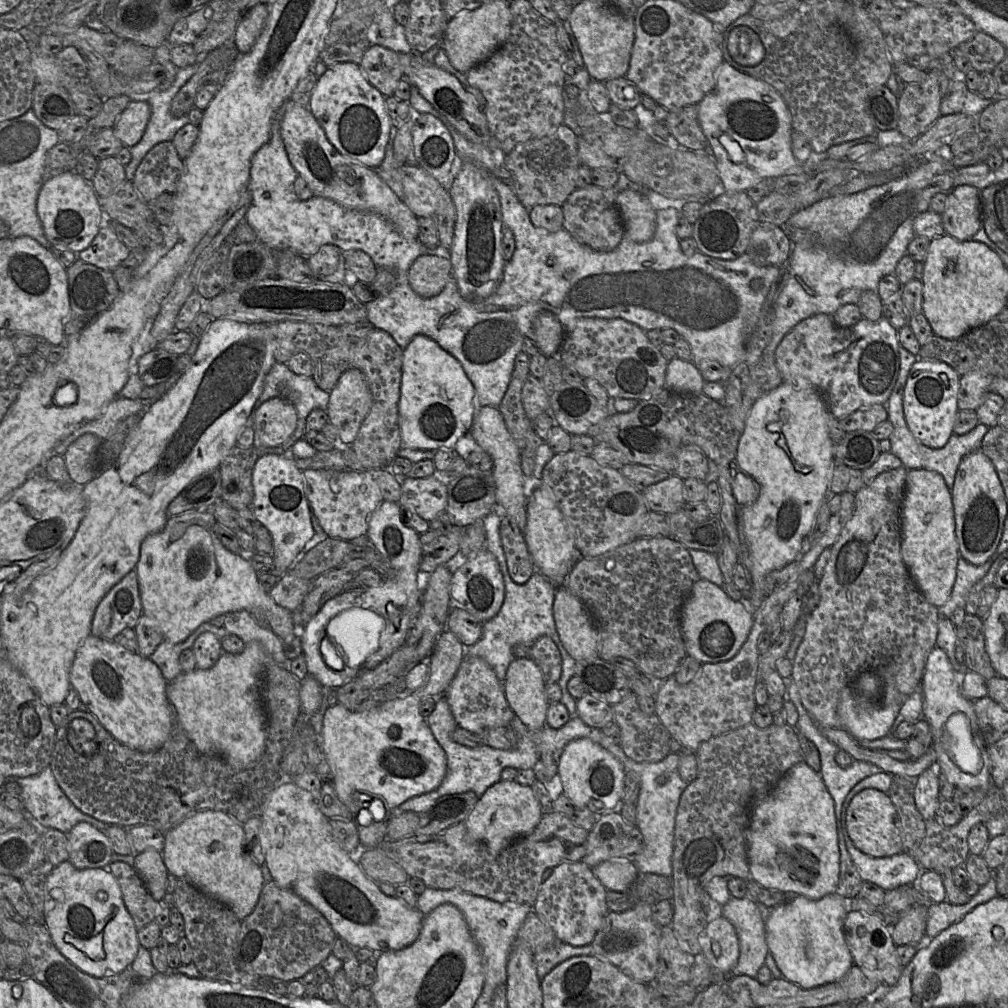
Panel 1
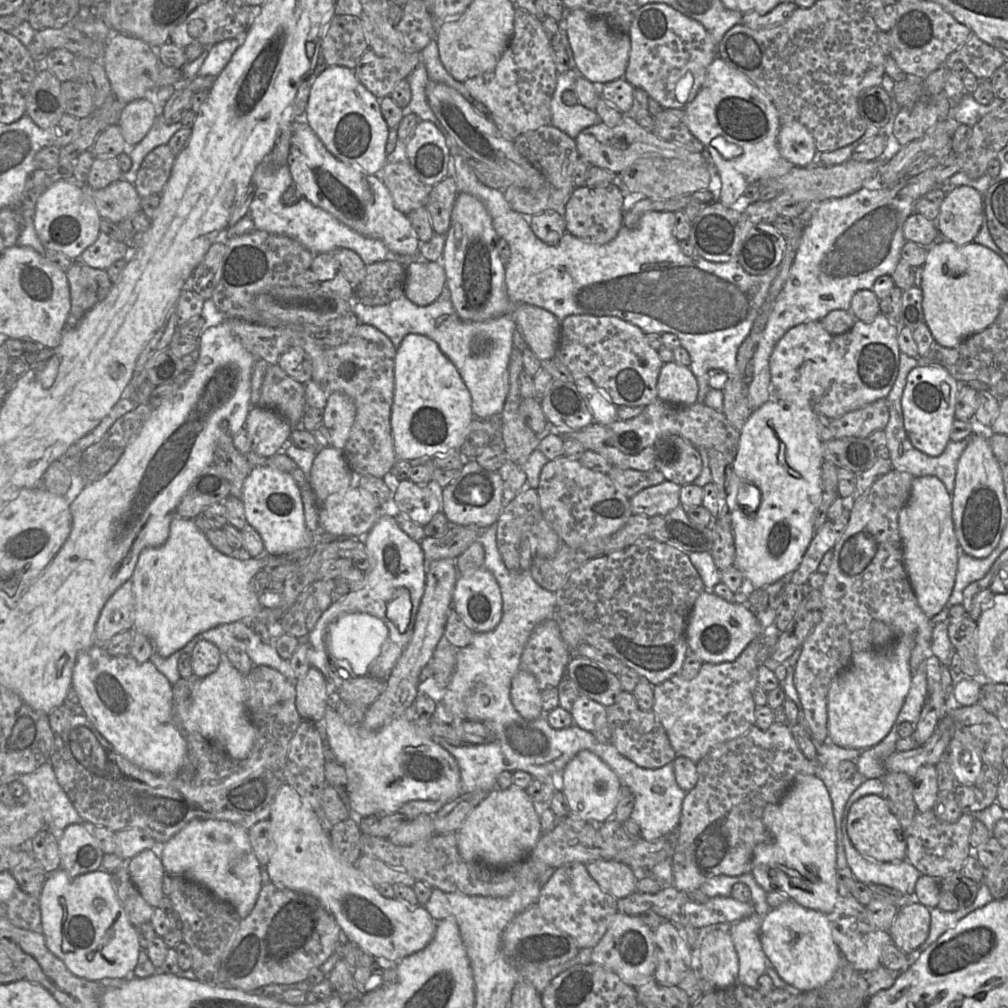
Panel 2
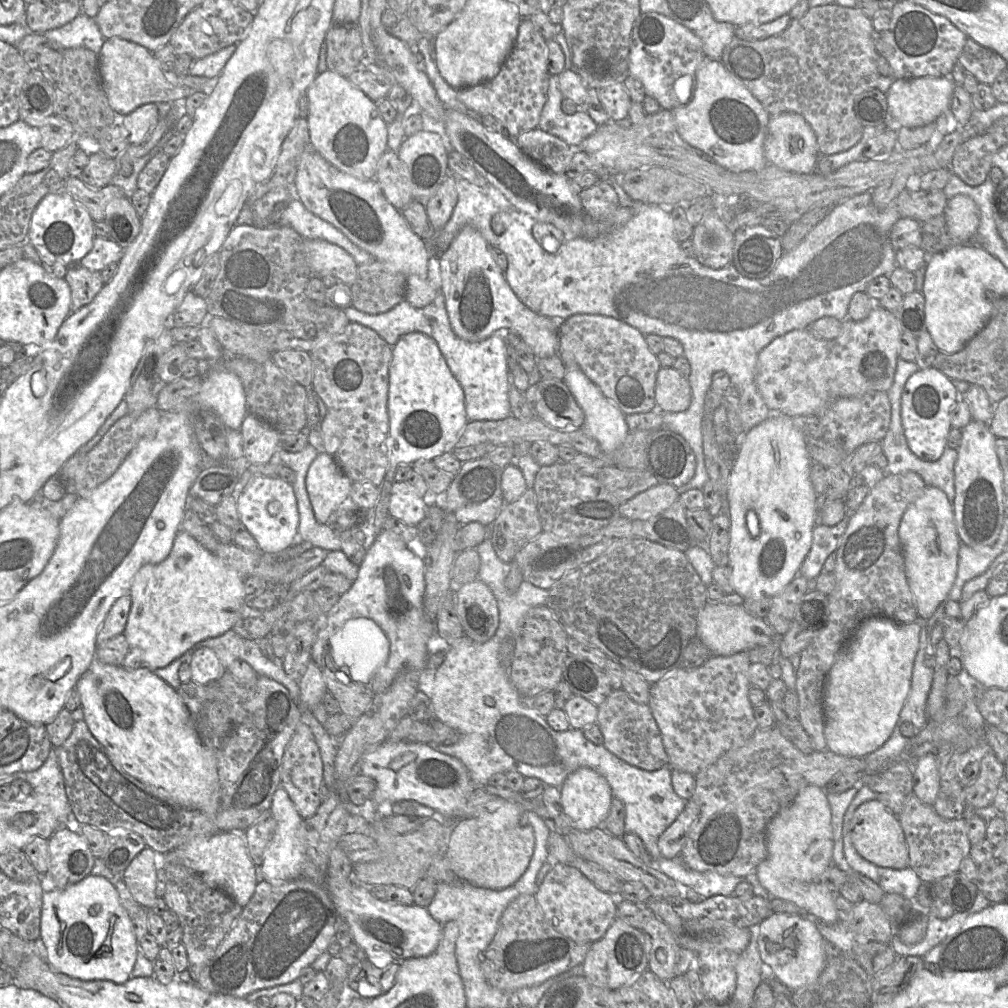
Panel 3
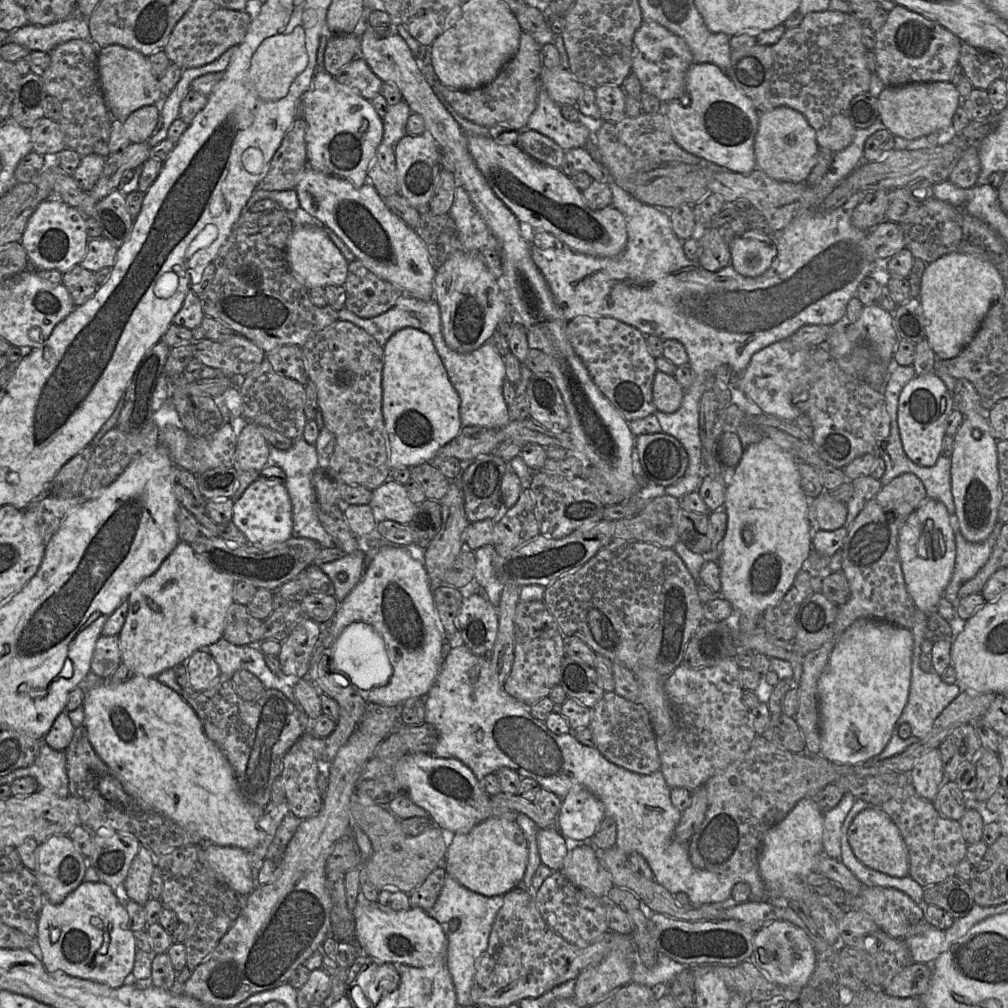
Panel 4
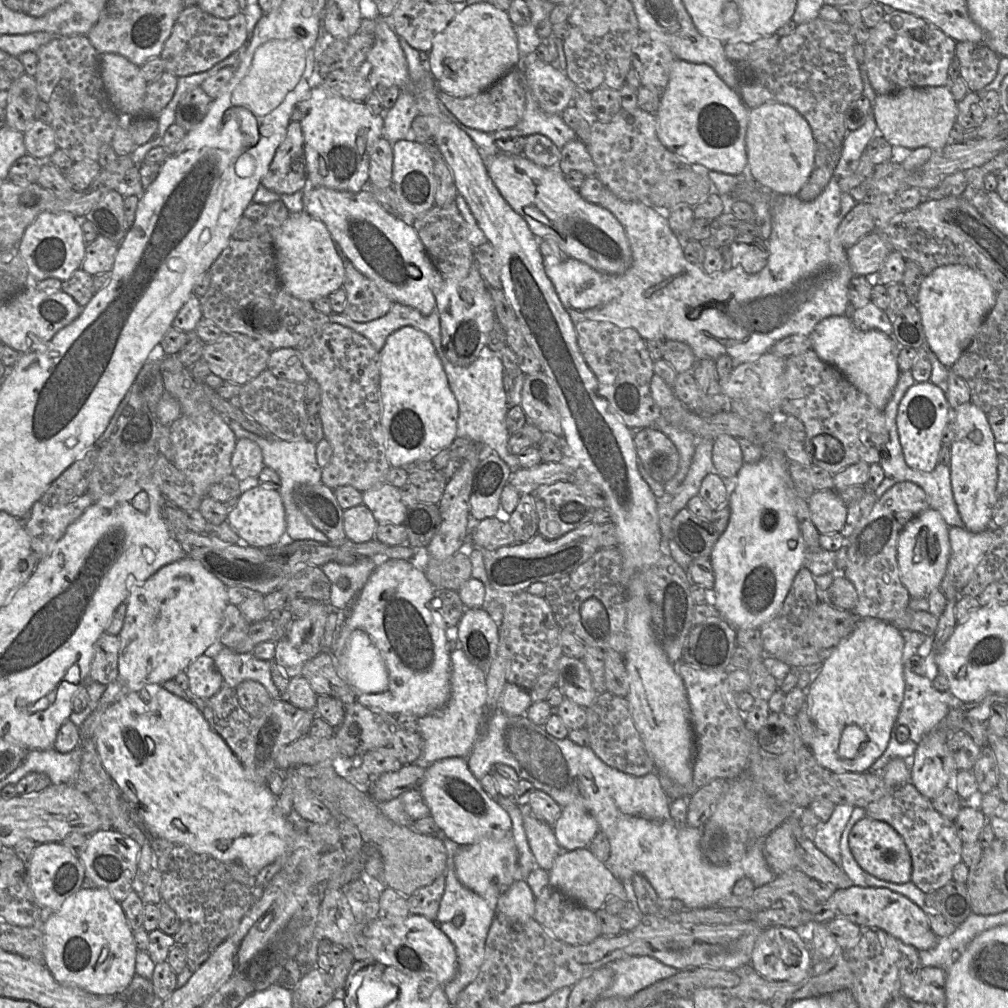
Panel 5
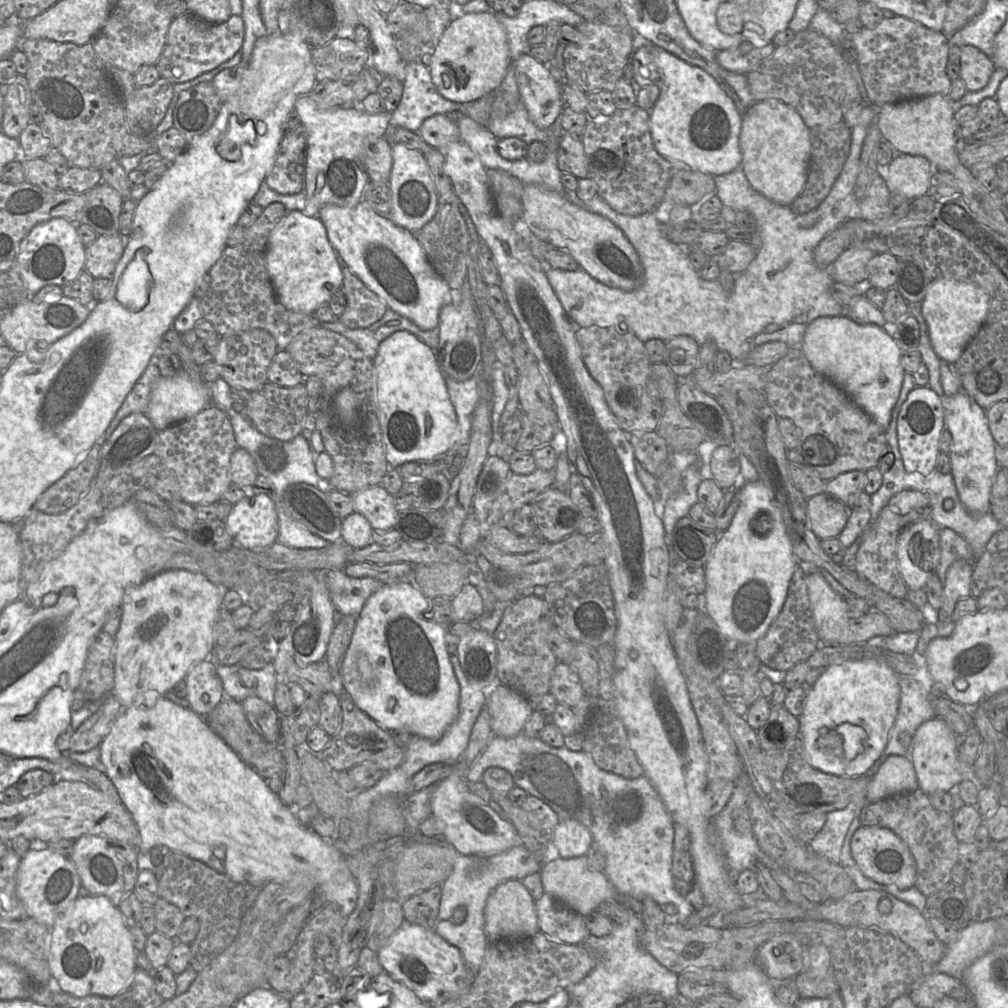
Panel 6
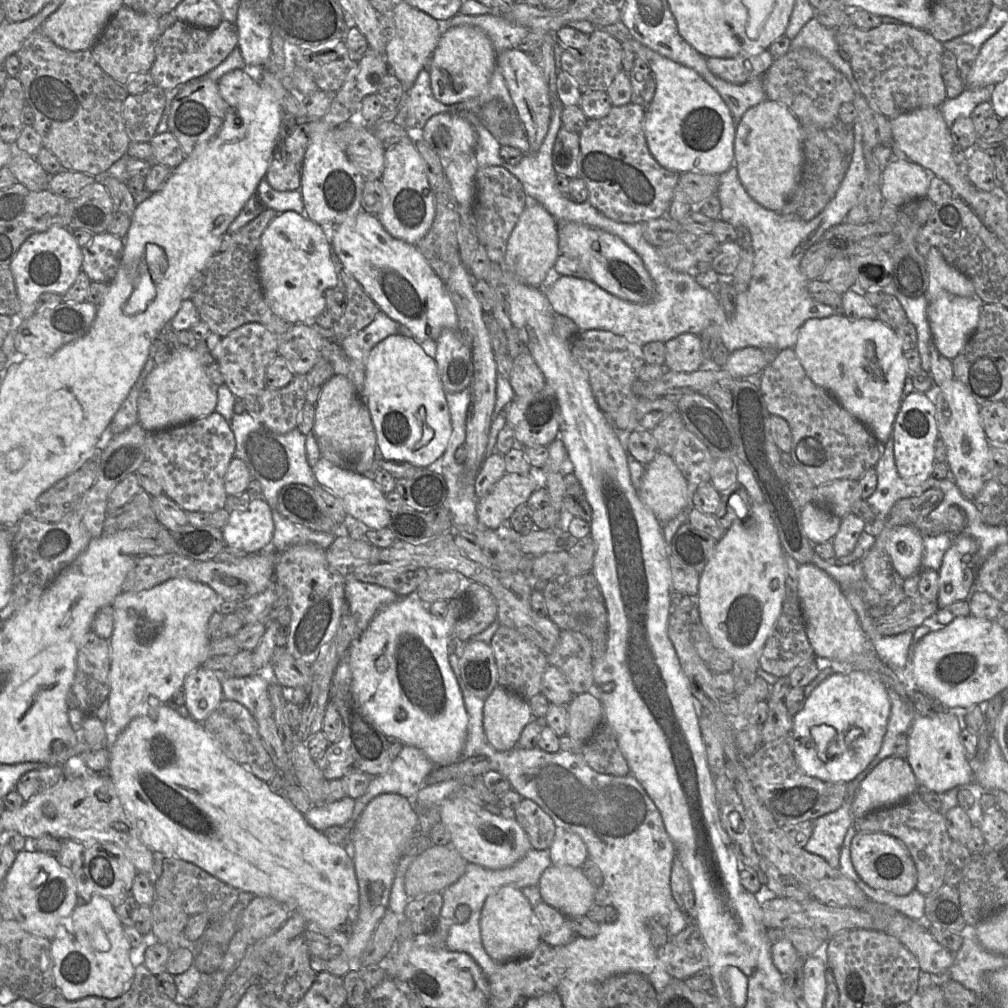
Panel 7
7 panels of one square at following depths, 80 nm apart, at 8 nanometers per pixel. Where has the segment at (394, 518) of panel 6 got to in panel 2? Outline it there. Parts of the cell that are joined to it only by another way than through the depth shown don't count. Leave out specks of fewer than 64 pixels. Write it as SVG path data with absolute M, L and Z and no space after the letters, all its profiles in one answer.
M404 479L392 484L394 509L424 526L442 511L442 489L433 480L419 485Z

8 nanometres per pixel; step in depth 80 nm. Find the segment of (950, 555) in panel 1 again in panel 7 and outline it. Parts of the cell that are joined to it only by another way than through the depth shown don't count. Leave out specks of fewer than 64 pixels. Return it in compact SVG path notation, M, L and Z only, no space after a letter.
M912 525L896 527L886 542L886 551L900 578L922 570L924 535Z

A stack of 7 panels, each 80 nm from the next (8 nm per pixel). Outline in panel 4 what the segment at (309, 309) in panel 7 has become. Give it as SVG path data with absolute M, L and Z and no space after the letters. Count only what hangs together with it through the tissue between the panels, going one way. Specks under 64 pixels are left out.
M295 226L287 243L286 255L292 272L308 290L317 286L324 288L328 285L344 286L349 262L322 227Z

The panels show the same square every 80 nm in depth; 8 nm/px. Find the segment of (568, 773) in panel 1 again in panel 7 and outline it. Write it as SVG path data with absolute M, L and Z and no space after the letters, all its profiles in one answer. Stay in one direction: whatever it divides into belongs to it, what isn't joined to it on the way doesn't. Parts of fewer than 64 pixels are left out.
M558 827L555 835L549 848L551 865L582 868L588 852L581 837Z

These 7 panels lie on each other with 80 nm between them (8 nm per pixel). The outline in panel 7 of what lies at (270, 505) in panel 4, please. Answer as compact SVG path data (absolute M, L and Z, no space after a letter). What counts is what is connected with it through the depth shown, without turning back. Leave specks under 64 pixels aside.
M264 498L252 499L245 509L232 510L222 529L226 548L253 554L270 547L274 521Z

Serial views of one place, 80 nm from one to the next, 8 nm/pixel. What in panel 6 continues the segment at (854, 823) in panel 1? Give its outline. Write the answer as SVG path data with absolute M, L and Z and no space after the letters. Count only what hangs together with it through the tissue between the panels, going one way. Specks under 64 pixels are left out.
M860 826L850 841L851 853L861 872L879 884L893 884L901 890L915 884L916 862L907 844L892 830L880 826Z

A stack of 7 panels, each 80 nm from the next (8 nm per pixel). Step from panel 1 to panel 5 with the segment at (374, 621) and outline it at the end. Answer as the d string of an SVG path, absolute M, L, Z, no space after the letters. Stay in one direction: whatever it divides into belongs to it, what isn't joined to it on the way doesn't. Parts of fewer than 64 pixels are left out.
M354 630L343 656L345 677L353 689L378 693L388 685L388 672L378 649L368 634Z

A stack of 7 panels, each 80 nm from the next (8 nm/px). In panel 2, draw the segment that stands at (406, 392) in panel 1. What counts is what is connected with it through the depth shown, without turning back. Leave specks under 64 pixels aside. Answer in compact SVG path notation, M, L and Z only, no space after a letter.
M407 334L397 347L394 362L391 427L397 460L458 450L474 418L471 394L455 365L434 340L422 334Z

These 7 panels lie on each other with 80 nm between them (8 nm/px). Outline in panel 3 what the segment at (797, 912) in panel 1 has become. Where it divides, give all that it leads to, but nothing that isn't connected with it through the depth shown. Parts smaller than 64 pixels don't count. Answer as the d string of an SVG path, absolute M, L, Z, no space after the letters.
M771 913L758 925L757 943L763 963L771 968L773 977L789 989L796 990L812 984L824 967L826 940L817 923L804 916Z

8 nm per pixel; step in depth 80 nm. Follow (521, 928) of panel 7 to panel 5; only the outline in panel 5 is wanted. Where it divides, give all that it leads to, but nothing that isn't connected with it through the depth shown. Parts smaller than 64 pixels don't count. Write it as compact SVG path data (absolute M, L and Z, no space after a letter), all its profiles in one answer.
M515 881L498 898L497 912L513 921L526 922L534 918L535 897L524 881Z

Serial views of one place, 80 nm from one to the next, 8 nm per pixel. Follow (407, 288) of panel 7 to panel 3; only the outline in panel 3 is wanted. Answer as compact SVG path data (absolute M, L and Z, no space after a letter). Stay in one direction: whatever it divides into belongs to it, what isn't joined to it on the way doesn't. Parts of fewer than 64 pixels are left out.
M309 147L301 155L294 185L307 210L335 226L374 259L389 264L406 277L415 274L427 278L431 255L428 244L410 228L400 210L386 199L375 178L360 180L351 176Z

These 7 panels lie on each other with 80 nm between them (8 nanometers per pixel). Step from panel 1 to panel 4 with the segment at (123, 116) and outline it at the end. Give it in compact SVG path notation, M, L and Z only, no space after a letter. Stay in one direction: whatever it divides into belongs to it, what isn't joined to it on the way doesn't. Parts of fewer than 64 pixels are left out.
M159 105L141 107L123 121L124 131L131 143L144 143L155 134L160 115Z

